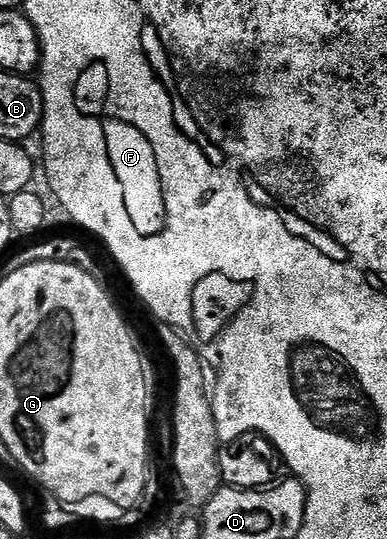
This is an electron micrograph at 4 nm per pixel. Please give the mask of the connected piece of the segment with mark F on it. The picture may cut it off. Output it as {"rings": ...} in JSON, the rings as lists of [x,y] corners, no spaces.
{"rings":[[[104,109],[104,117],[100,117],[100,137],[104,137],[104,157],[108,157],[104,165],[112,169],[112,177],[116,177],[116,185],[120,185],[120,201],[124,201],[128,225],[132,225],[128,245],[132,245],[132,241],[164,237],[172,217],[168,217],[168,193],[164,193],[164,173],[158,171],[156,145],[142,135],[136,121],[120,117],[120,109],[116,109],[116,113],[108,113],[108,109]]]}

